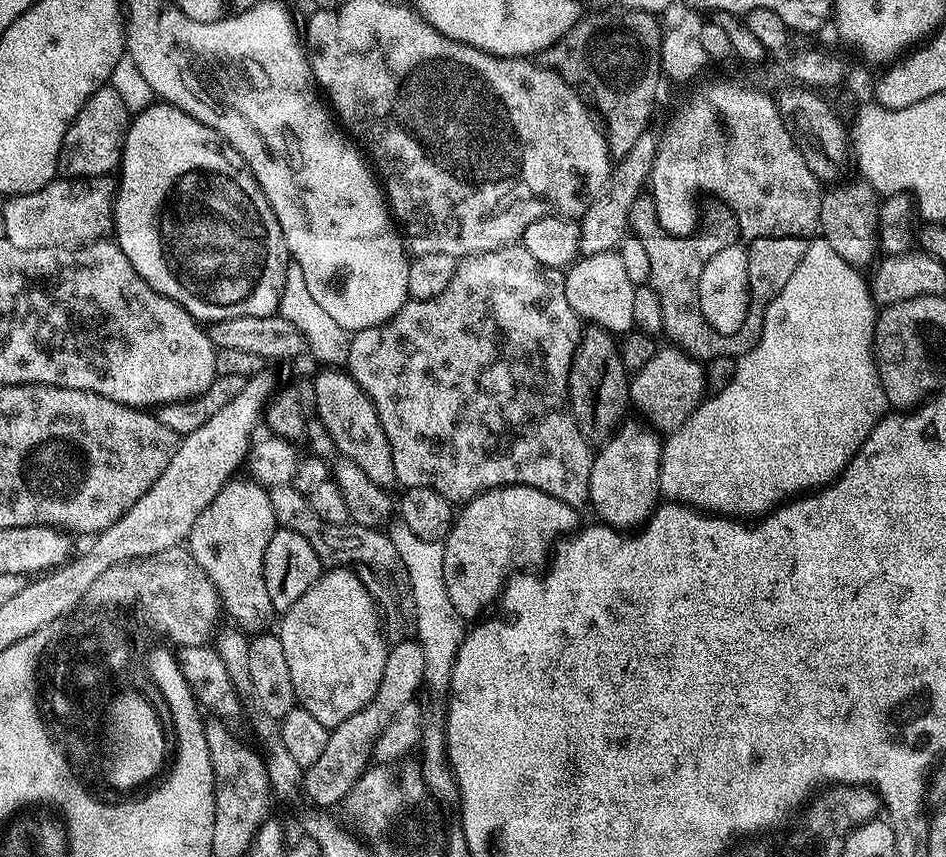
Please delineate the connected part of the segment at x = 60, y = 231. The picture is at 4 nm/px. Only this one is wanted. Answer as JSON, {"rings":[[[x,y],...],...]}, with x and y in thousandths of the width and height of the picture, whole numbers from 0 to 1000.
{"rings":[[[117,204],[60,208],[44,222],[5,232],[3,279],[19,292],[79,289],[109,280],[119,270],[121,210]]]}

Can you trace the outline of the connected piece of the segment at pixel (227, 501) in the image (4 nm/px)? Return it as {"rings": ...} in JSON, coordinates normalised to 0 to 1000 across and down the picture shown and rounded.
{"rings":[[[254,559],[242,560],[226,586],[209,600],[197,638],[219,670],[221,679],[228,685],[232,708],[241,713],[246,723],[244,727],[259,740],[275,740],[290,720],[285,693],[281,690],[279,652],[281,637],[285,637],[285,628],[294,613],[284,571]]]}

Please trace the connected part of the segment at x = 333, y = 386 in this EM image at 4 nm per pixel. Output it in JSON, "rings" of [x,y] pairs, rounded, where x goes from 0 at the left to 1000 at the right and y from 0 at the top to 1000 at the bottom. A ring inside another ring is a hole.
{"rings":[[[355,427],[338,432],[329,449],[334,461],[332,480],[338,484],[338,495],[347,503],[348,511],[355,517],[356,529],[370,534],[370,539],[375,539],[377,544],[383,544],[387,558],[391,558],[395,567],[418,571],[421,561],[414,522],[408,511],[408,502],[404,502],[400,478],[395,478],[395,469],[391,469],[383,450],[378,450],[378,446],[368,433]]]}

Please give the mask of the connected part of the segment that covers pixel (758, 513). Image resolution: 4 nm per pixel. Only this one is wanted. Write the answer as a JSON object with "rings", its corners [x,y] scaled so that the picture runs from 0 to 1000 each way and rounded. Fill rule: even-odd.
{"rings":[[[863,287],[854,288],[852,301],[848,301],[844,315],[839,315],[839,320],[831,324],[827,338],[812,355],[808,368],[808,382],[802,384],[799,403],[779,419],[774,443],[761,457],[753,457],[732,480],[729,488],[725,488],[722,497],[701,515],[698,530],[698,573],[707,585],[725,588],[745,600],[771,604],[803,604],[823,593],[834,581],[841,581],[847,576],[854,576],[878,566],[891,551],[892,545],[905,533],[907,525],[924,502],[924,497],[928,497],[928,492],[934,489],[941,476],[937,460],[932,455],[930,432],[926,427],[924,403],[928,356],[923,349],[919,328],[914,323],[912,327],[909,322],[912,322],[910,314],[895,308],[882,292],[875,288],[868,291]]]}

